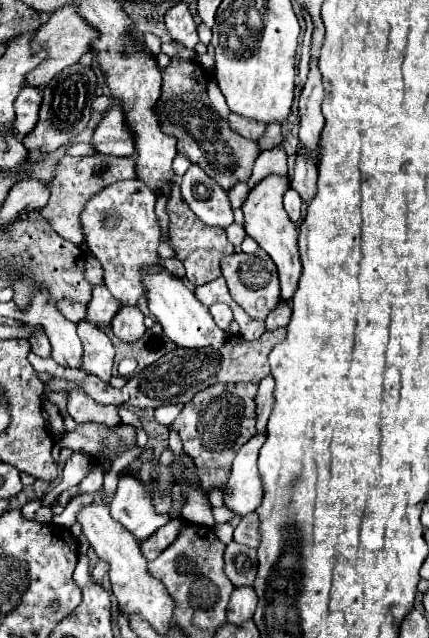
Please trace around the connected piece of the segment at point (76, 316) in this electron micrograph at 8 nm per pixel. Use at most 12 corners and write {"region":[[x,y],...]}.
{"region":[[68,299],[58,303],[58,309],[64,311],[74,323],[86,317],[84,303],[72,303]]}

